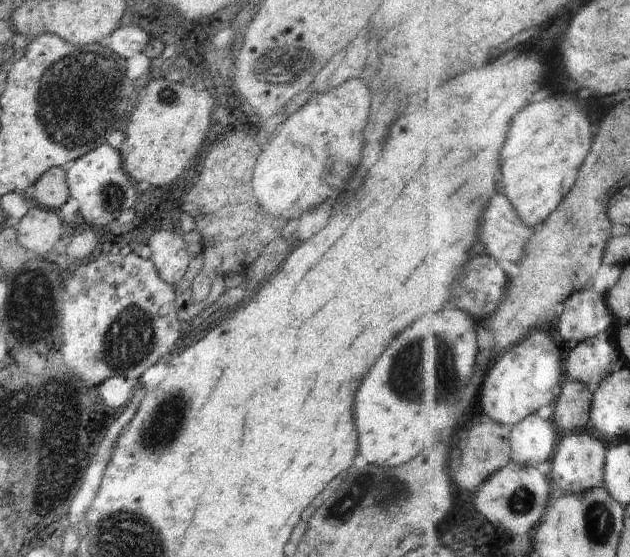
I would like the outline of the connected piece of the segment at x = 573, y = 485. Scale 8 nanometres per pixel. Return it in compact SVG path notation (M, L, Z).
M575 433L563 439L557 457L553 461L553 481L565 491L565 493L583 493L595 487L605 485L605 465L607 465L607 449L605 445L587 433Z

